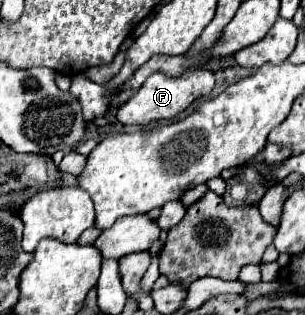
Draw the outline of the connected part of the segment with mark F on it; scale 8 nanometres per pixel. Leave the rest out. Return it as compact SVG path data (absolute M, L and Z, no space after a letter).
M195 69L193 73L185 73L181 77L167 77L163 73L153 73L145 81L145 85L137 91L137 95L119 107L117 119L123 125L147 125L153 121L173 119L175 115L185 111L195 99L209 95L213 91L213 85L215 85L215 77L207 69Z

